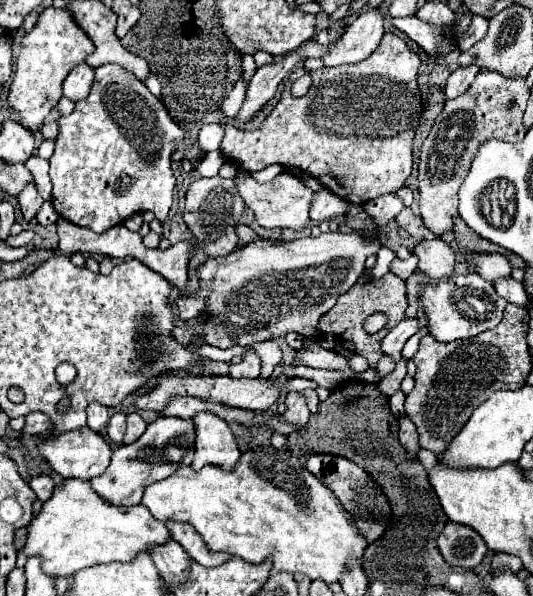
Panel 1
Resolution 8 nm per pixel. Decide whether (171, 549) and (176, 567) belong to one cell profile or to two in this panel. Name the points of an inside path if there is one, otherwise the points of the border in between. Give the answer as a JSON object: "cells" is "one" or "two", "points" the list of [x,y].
{"cells":"one","points":[[177,558]]}

